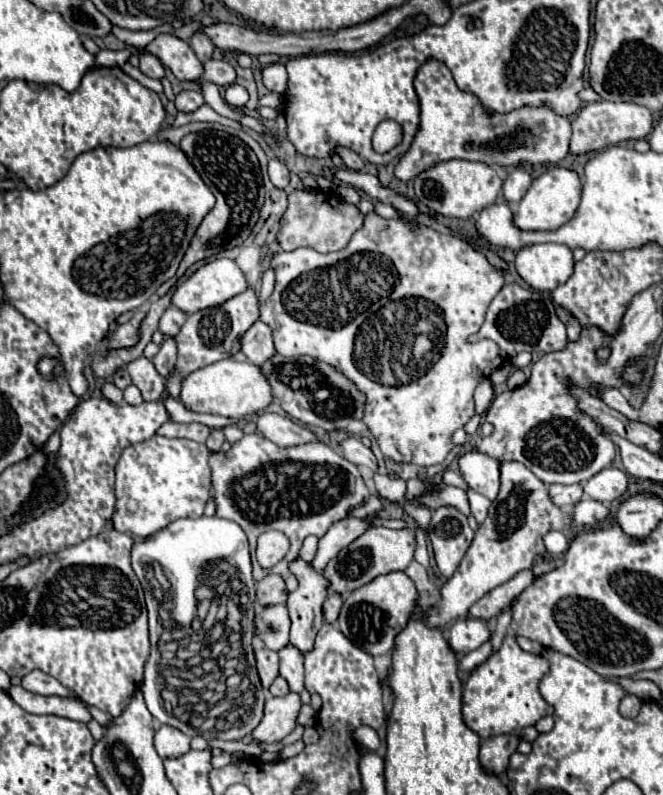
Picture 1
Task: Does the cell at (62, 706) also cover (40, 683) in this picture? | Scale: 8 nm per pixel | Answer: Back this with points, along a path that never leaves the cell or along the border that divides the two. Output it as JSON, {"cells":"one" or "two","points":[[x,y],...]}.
{"cells":"two","points":[[20,684],[21,687],[23,687],[23,689],[26,689],[31,693],[36,693],[37,695],[61,697],[74,696]]}

